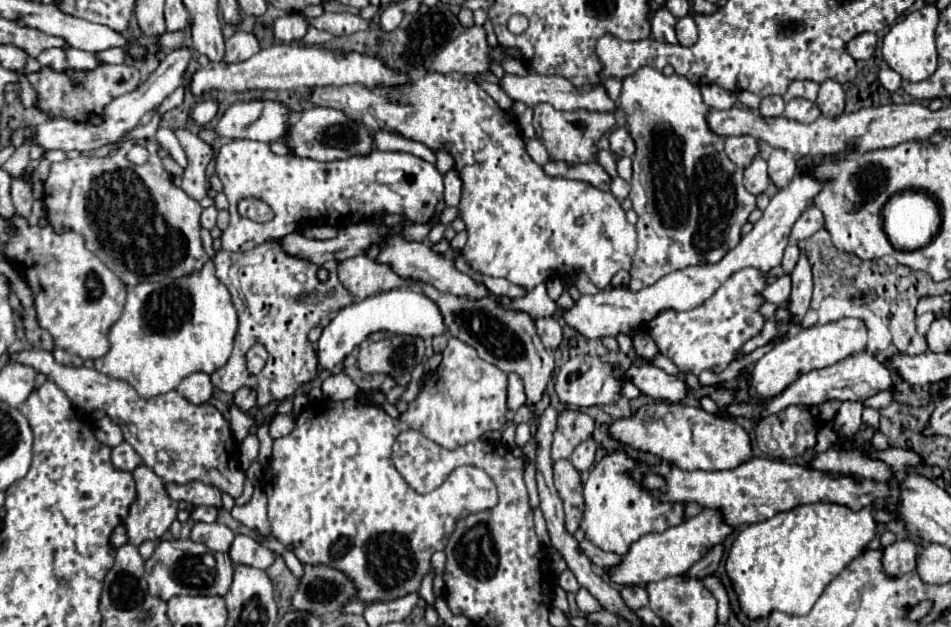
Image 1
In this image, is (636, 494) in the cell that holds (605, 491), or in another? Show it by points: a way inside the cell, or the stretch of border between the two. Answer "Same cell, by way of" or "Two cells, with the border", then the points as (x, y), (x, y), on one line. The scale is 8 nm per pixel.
Same cell, by way of (620, 491)

